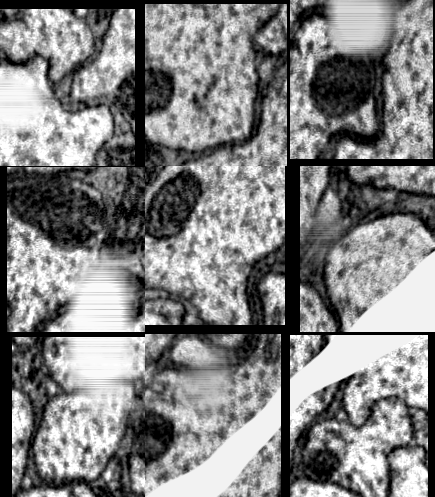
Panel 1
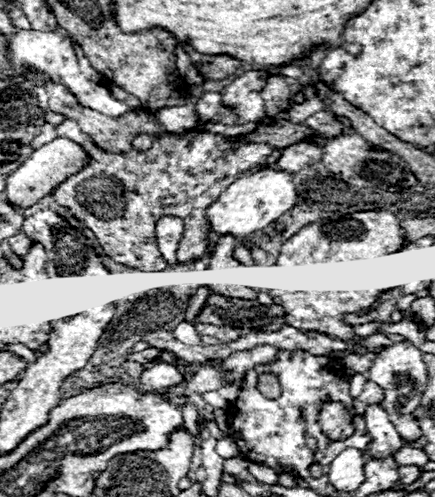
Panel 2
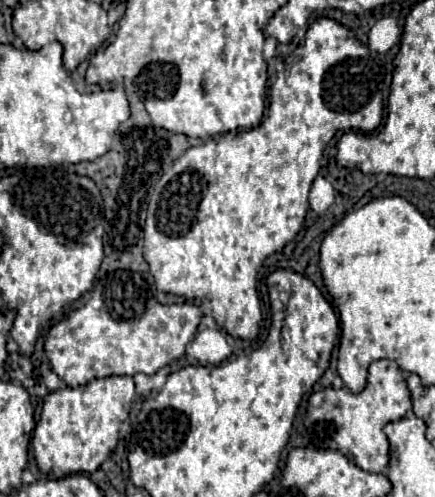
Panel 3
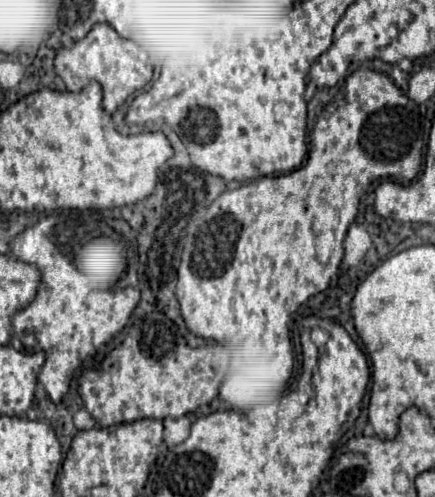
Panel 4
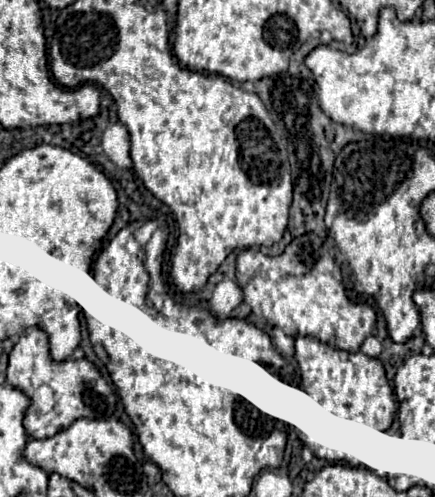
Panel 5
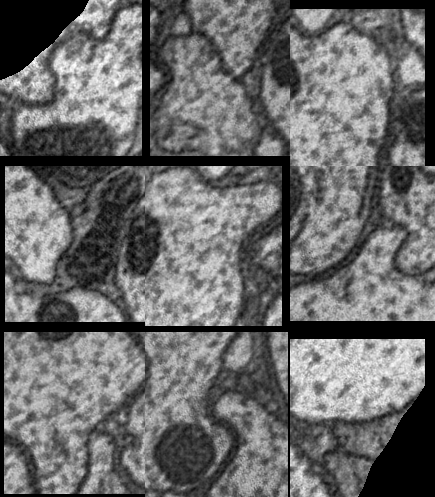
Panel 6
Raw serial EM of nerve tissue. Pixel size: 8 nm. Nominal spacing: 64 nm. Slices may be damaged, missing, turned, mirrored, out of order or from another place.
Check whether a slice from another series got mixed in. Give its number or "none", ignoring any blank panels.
2

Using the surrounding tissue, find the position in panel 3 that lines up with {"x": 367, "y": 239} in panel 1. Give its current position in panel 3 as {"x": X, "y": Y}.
{"x": 361, "y": 226}

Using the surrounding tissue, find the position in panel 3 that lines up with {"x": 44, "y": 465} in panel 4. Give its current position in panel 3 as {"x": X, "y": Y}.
{"x": 17, "y": 430}

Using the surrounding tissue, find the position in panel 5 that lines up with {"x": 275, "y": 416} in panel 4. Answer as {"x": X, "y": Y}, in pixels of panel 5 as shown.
{"x": 185, "y": 319}

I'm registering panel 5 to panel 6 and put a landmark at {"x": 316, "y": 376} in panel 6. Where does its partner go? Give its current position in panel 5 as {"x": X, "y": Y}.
{"x": 39, "y": 193}

